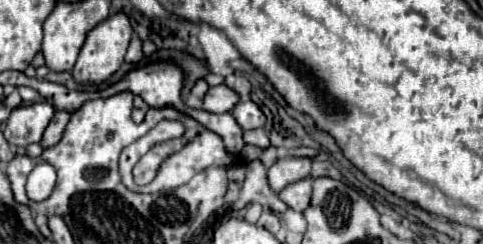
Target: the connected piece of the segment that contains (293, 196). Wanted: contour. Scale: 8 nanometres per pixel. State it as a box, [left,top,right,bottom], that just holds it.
[279,178,313,212]

